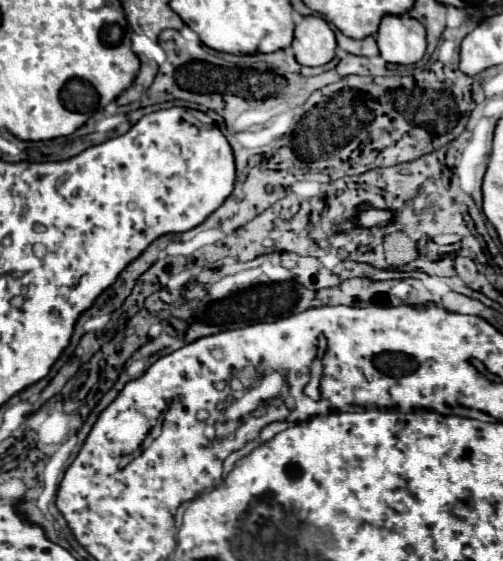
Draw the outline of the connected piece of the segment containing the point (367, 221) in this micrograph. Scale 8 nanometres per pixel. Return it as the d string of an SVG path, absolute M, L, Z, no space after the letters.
M362 205L358 209L358 225L360 227L374 227L374 225L386 225L390 221L392 213L390 211L378 211L378 209L370 209L366 205Z

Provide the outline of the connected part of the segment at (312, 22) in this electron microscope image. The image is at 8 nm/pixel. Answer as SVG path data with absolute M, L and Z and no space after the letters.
M308 15L302 19L302 23L296 25L292 51L300 65L310 67L324 65L332 61L334 49L336 49L334 31L322 17Z

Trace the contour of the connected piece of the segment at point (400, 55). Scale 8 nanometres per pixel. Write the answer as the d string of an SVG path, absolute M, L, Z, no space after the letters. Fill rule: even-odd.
M410 15L382 19L376 33L380 57L396 65L418 63L426 53L426 31L424 25Z

